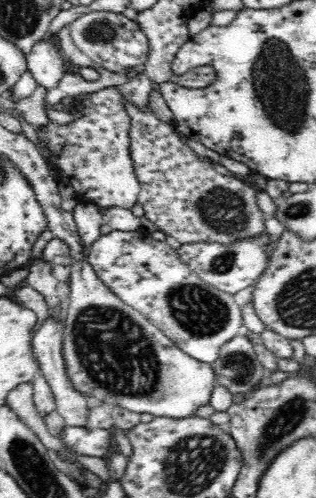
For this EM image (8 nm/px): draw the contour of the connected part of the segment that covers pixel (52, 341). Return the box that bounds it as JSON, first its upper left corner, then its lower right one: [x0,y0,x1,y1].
[31,316,88,427]

